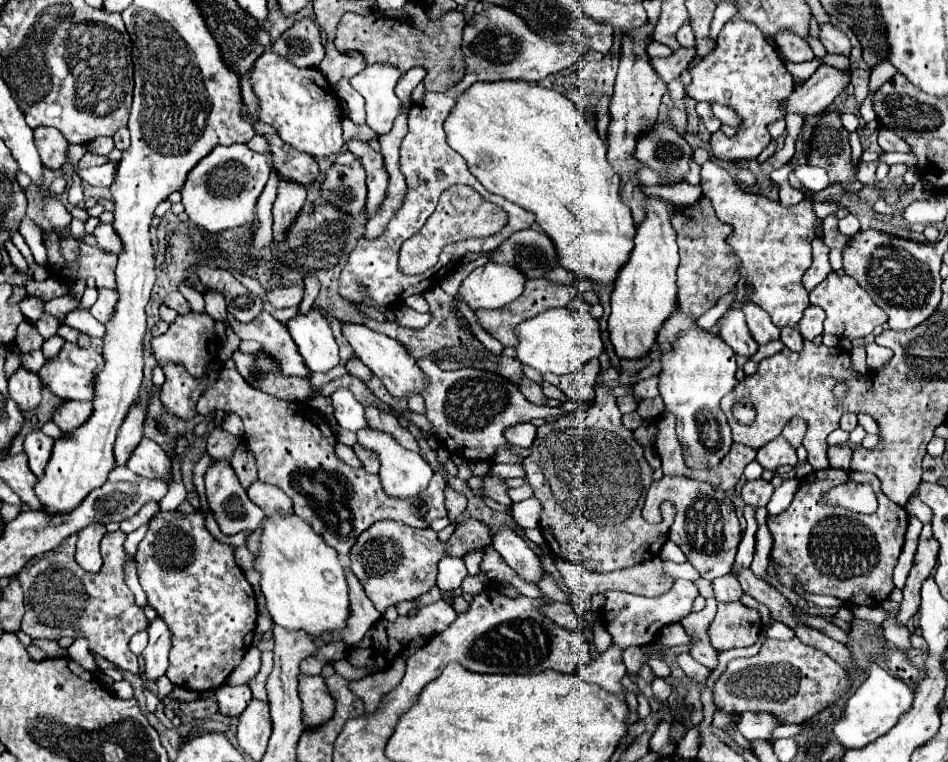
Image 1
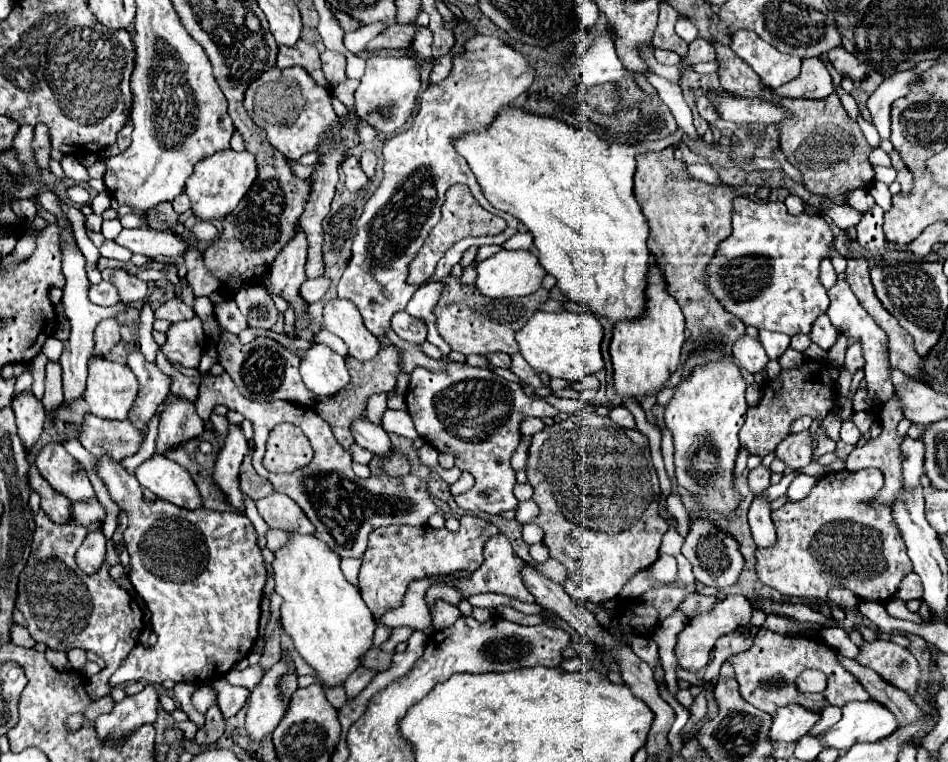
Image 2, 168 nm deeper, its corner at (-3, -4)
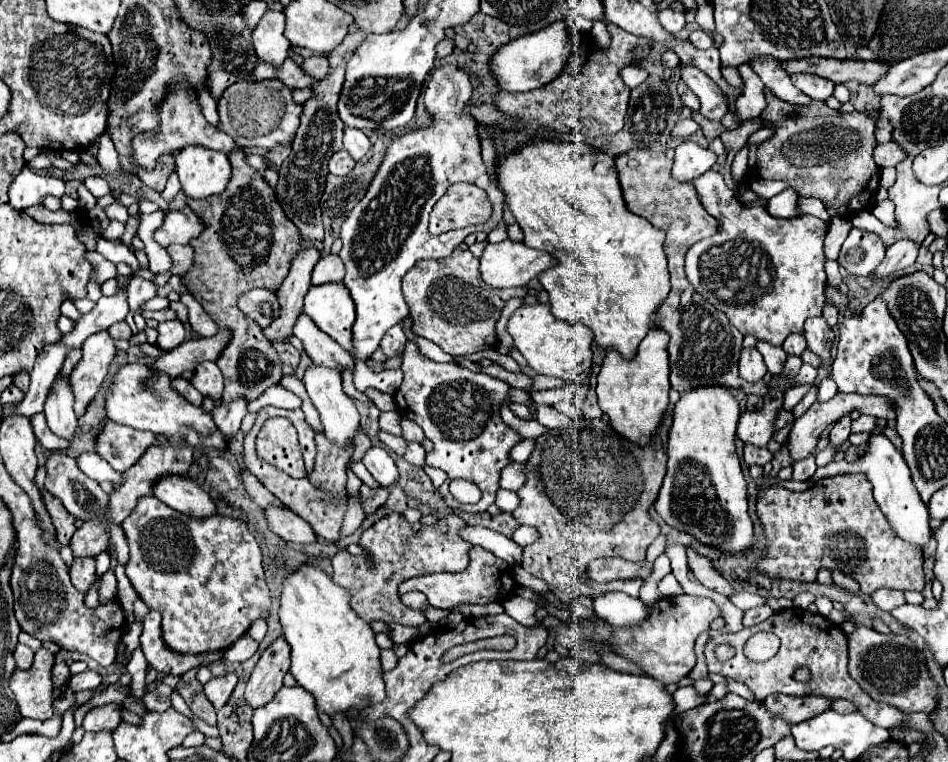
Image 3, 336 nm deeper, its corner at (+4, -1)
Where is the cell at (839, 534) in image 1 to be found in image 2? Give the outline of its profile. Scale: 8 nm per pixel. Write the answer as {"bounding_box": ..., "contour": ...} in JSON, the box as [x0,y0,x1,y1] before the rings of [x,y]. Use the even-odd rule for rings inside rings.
{"bounding_box":[756,468,912,604],"contour":[[[876,468],[858,470],[858,472],[850,472],[850,470],[832,472],[822,476],[804,500],[788,502],[780,510],[772,512],[772,520],[778,534],[776,544],[768,550],[756,550],[756,560],[758,560],[756,570],[762,584],[778,590],[780,594],[798,596],[798,598],[826,600],[832,588],[848,588],[860,600],[882,602],[882,604],[888,602],[896,594],[902,578],[908,572],[912,572],[912,564],[906,554],[906,544],[900,536],[898,524],[892,518],[892,510],[886,506],[880,508],[866,506],[868,500],[876,498],[882,484],[884,484],[884,476]]]}

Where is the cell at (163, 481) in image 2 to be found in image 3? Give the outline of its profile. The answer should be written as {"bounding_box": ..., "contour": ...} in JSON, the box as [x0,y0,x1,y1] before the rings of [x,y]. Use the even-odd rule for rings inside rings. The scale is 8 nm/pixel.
{"bounding_box":[155,477,217,517],"contour":[[[163,477],[155,485],[155,497],[187,517],[211,517],[217,513],[209,493],[187,477]]]}

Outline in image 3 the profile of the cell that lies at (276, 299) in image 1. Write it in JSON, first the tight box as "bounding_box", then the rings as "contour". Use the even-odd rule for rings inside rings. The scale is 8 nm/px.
{"bounding_box":[311,253,345,285],"contour":[[[329,253],[329,255],[321,257],[319,263],[315,265],[311,283],[313,285],[317,285],[317,283],[323,285],[327,281],[343,281],[343,275],[345,275],[345,265],[343,265],[341,257],[335,255],[335,253]]]}

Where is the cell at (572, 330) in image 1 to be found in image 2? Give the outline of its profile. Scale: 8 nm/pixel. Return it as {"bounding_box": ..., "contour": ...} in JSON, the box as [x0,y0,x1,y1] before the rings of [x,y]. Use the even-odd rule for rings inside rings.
{"bounding_box":[516,312,604,382],"contour":[[[536,312],[528,324],[516,334],[520,354],[538,372],[550,378],[562,378],[568,382],[578,382],[588,374],[596,374],[604,368],[600,354],[602,326],[594,314],[574,314],[574,312]]]}

